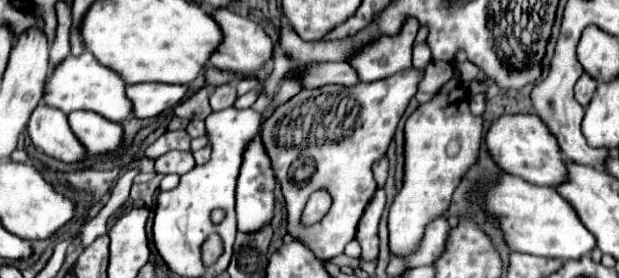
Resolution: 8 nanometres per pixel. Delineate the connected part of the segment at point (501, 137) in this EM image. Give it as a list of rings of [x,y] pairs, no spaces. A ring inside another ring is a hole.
[[[503,114],[491,122],[485,134],[485,146],[493,162],[507,174],[521,176],[523,180],[537,186],[557,186],[567,180],[565,158],[559,152],[557,138],[535,114]]]

